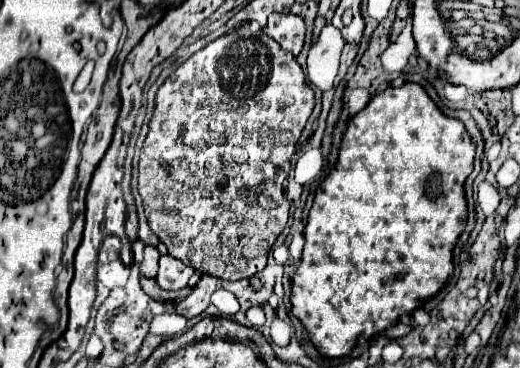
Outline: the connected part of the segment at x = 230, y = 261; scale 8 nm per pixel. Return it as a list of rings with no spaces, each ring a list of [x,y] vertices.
[[[247,25],[243,29],[233,29],[231,33],[211,41],[207,47],[197,51],[193,57],[189,57],[183,65],[177,67],[175,73],[159,87],[157,99],[155,99],[155,111],[149,125],[149,135],[141,149],[141,161],[139,161],[139,193],[143,197],[145,215],[149,219],[151,231],[165,243],[167,251],[183,261],[185,265],[191,265],[193,269],[201,273],[209,273],[219,279],[227,281],[239,281],[253,277],[255,273],[263,271],[267,265],[267,253],[273,247],[275,239],[287,225],[289,217],[289,201],[285,197],[285,179],[289,175],[289,161],[295,153],[295,143],[315,107],[313,101],[313,89],[305,81],[305,73],[301,65],[291,57],[291,53],[283,53],[279,49],[279,43],[275,43],[271,37],[267,37],[263,31],[251,33]]]

